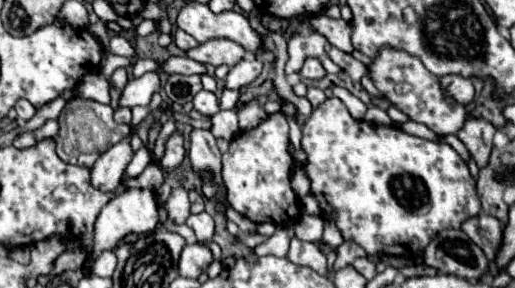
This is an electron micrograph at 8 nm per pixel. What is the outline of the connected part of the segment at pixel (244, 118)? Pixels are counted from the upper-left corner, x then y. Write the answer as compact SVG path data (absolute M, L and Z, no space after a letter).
M254 97L250 103L246 103L240 111L238 111L238 119L240 119L240 127L242 129L254 129L258 123L262 123L266 119L266 111L262 109L258 97Z

